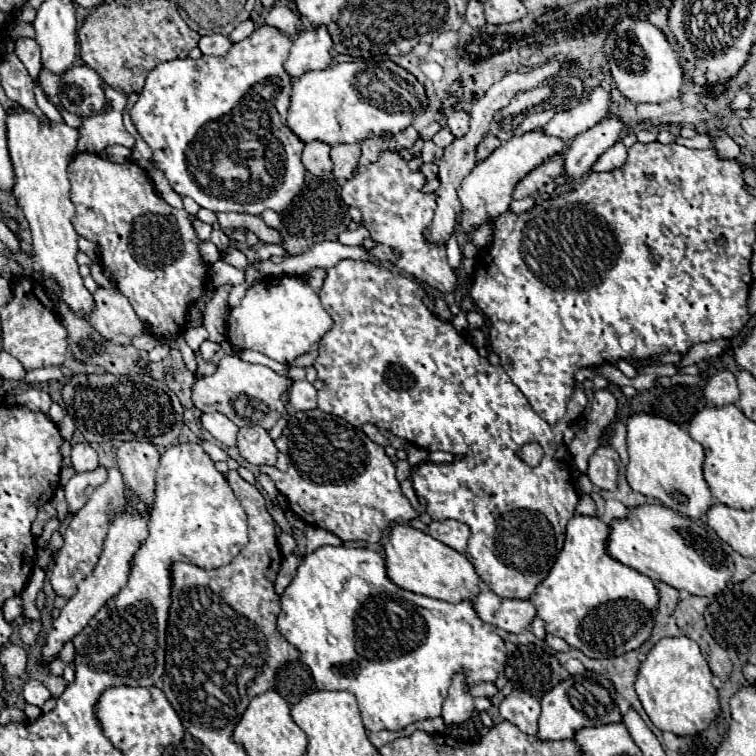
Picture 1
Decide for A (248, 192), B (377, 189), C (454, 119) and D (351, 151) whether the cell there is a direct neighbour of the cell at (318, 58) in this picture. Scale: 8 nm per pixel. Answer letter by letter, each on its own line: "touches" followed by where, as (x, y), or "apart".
A: touches (286, 60)
B: apart
C: apart
D: apart

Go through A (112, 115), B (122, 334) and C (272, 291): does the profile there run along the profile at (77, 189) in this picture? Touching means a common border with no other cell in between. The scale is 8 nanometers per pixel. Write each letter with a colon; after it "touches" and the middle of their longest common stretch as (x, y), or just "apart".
A: touches (90, 152)
B: touches (132, 307)
C: apart

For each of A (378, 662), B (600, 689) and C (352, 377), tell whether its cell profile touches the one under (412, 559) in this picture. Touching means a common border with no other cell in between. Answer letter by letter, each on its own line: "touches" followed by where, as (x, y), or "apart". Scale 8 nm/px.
A: touches (414, 591)
B: apart
C: touches (474, 567)

